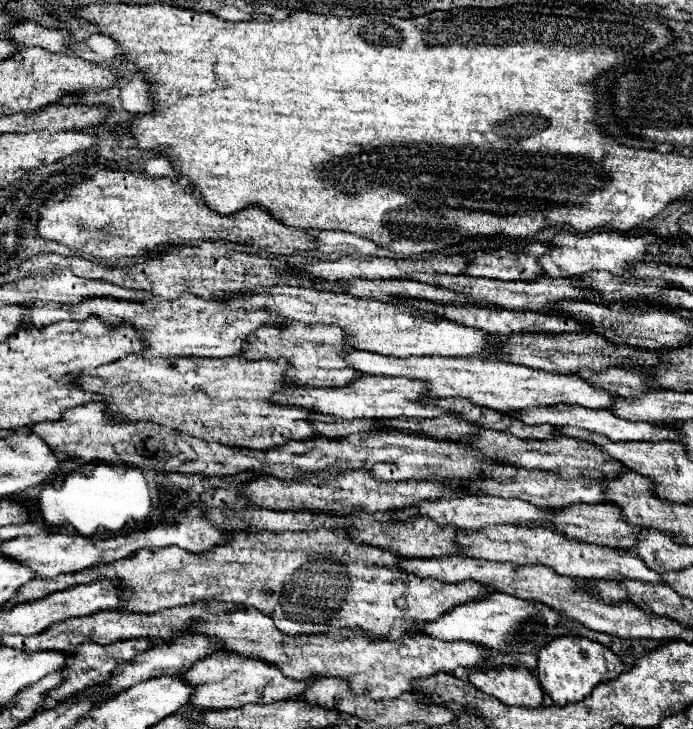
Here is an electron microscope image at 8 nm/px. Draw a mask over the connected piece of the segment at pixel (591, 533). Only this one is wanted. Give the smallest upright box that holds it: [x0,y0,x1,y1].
[552,503,640,549]

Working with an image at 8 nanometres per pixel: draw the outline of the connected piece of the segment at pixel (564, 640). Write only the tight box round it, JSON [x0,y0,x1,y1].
[536,635,624,705]

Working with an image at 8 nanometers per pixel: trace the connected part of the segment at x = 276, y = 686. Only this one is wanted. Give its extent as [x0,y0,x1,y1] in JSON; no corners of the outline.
[184,651,316,709]

